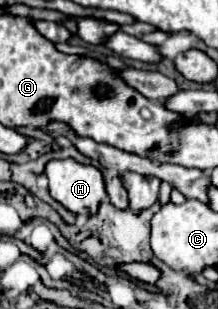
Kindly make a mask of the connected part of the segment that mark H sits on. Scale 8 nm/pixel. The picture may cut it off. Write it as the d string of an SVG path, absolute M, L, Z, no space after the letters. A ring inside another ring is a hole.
M59 160L59 162L49 162L45 166L45 176L49 178L51 196L73 214L95 214L99 202L107 198L103 174L95 166L87 166L77 160Z

